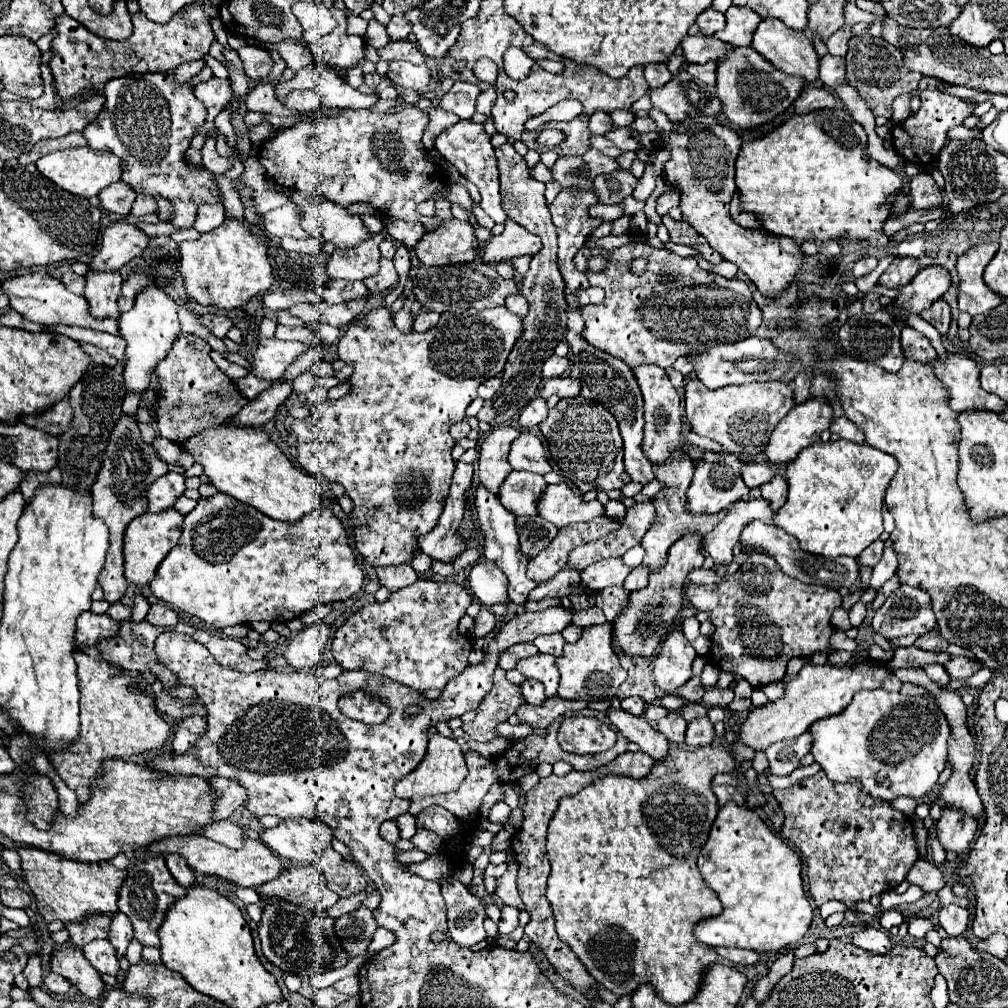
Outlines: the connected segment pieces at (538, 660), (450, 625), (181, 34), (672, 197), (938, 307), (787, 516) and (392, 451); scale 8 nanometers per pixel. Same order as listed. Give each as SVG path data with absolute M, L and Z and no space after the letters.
M535 655L529 657L529 661L521 661L517 665L519 671L535 681L541 681L545 685L547 695L555 695L559 687L559 671L555 667L555 657L545 657L545 655Z
M417 581L385 603L367 603L353 613L335 633L331 653L345 671L369 671L385 675L415 691L443 689L445 681L469 665L471 639L457 633L459 619L471 605L471 595L455 583Z
M201 1L185 5L179 13L171 17L167 25L157 25L145 17L145 13L133 15L133 37L129 41L101 41L93 37L83 25L77 25L71 17L55 17L59 29L57 39L53 41L55 57L51 59L55 89L63 99L71 99L77 91L87 89L89 85L105 85L115 77L135 75L135 73L173 73L181 63L199 61L209 53L213 43L211 21L205 19Z
M677 191L665 193L665 195L661 195L659 201L657 201L657 213L663 217L663 215L667 215L667 211L669 211L671 207L677 207L677 205L679 205L679 193L677 193Z
M943 299L935 301L925 313L921 313L921 317L923 317L925 321L929 321L929 323L939 331L939 335L945 335L945 333L949 331L951 313L949 313L949 305L947 305Z
M845 439L815 443L803 449L795 461L787 465L787 481L789 481L789 495L787 503L775 513L773 523L785 533L793 535L799 541L799 547L813 555L823 557L853 557L857 559L865 547L869 547L881 533L883 533L883 519L881 519L881 505L883 495L889 487L889 481L897 473L897 461L883 451L877 451L869 445L857 445Z
M379 307L379 309L369 311L365 317L357 319L347 329L347 333L341 337L337 355L341 357L341 361L345 361L347 365L353 367L353 373L349 377L349 383L353 387L351 393L343 399L337 399L337 401L327 399L325 403L319 403L319 405L307 405L309 407L309 417L293 421L291 429L293 429L293 435L295 435L299 465L313 475L323 475L325 479L333 479L333 481L341 483L345 487L345 491L349 493L349 497L353 499L351 521L353 521L353 527L355 527L355 543L357 543L359 553L365 557L365 561L371 567L387 567L387 565L409 563L413 559L413 553L419 549L419 541L417 541L419 535L429 533L437 525L437 519L443 513L443 503L449 495L449 485L451 485L451 477L453 477L453 471L455 471L455 461L451 457L451 449L455 447L455 441L449 435L449 427L453 423L465 419L465 409L477 397L477 387L481 383L485 383L487 379L501 375L503 365L505 365L513 345L521 337L521 331L523 331L523 319L519 315L511 313L507 307L495 307L495 309L485 309L485 311L467 309L467 311L459 311L459 313L443 313L439 323L433 329L425 331L423 335L413 335L413 331L403 333L395 327L389 307Z

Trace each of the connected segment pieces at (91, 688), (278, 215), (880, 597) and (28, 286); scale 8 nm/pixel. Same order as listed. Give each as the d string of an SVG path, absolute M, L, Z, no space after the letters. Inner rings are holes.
M75 651L75 661L77 661L77 675L79 675L79 689L81 689L81 735L73 745L73 749L69 749L69 753L59 753L57 757L53 757L51 765L67 783L67 787L77 793L77 801L83 805L89 801L91 787L99 777L99 773L101 775L105 773L103 763L107 759L127 759L127 757L161 749L171 737L171 727L157 715L153 687L143 675L135 673L133 679L129 671L111 667L107 661L97 661L81 651Z
M287 203L279 209L273 209L263 215L263 229L281 239L285 235L295 237L295 239L307 239L307 231L301 227L301 213L293 203Z
M891 577L879 591L877 591L877 597L875 597L875 601L873 601L873 609L879 609L881 605L883 605L883 601L893 593L893 591L897 591L899 589L899 579L897 577Z
M35 271L35 273L25 273L25 275L17 275L17 277L7 277L1 281L1 289L3 293L7 293L9 297L9 307L17 313L21 313L25 319L33 321L33 323L41 323L41 325L53 325L53 323L65 323L65 325L79 325L79 327L91 327L97 331L105 331L111 335L117 335L117 321L93 321L93 317L89 317L89 303L85 301L85 297L73 295L59 279Z

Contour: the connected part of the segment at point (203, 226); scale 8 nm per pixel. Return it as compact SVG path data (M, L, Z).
M203 205L199 209L199 215L197 215L197 221L195 221L193 227L199 233L211 233L223 221L225 221L225 209L223 209L223 205Z

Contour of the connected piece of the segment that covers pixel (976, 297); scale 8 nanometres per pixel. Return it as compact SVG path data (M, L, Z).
M997 243L975 245L967 249L955 263L955 269L959 273L957 305L959 311L969 313L971 317L987 313L1003 303L1003 299L993 295L993 291L983 281L983 269L993 259L997 249L999 249Z

